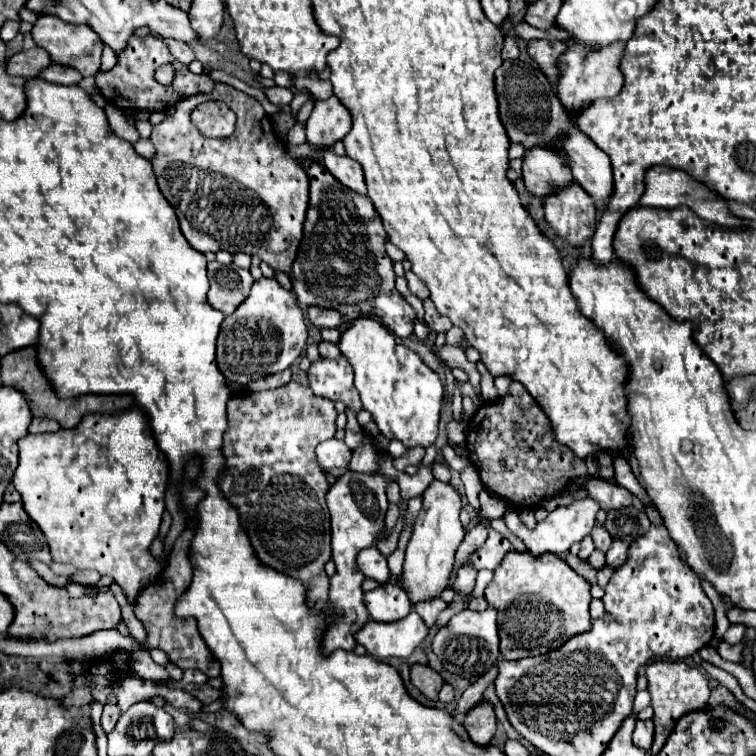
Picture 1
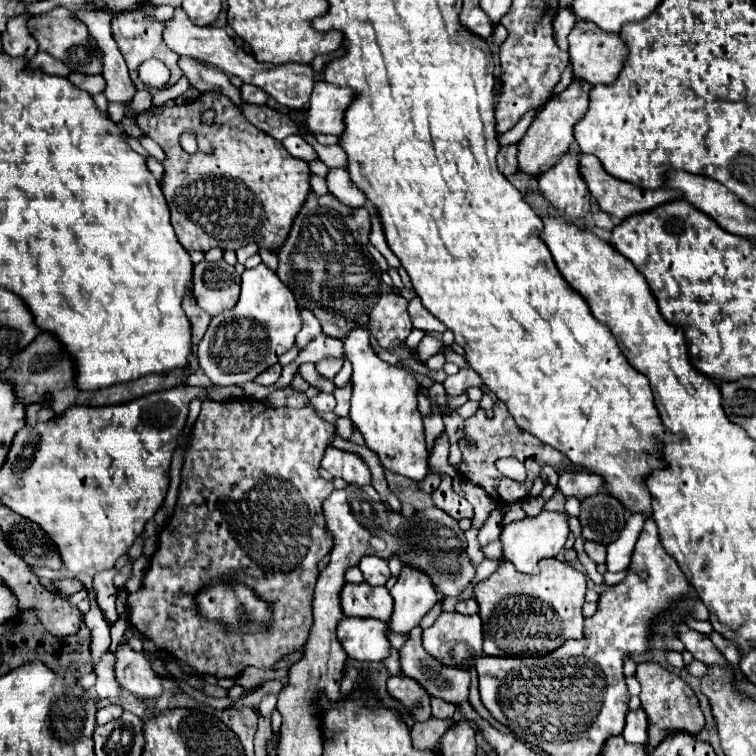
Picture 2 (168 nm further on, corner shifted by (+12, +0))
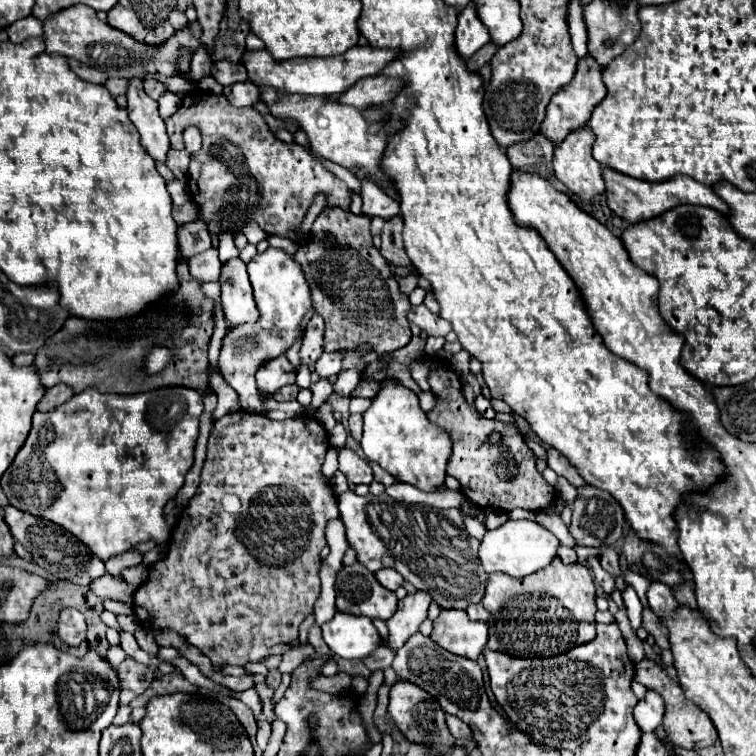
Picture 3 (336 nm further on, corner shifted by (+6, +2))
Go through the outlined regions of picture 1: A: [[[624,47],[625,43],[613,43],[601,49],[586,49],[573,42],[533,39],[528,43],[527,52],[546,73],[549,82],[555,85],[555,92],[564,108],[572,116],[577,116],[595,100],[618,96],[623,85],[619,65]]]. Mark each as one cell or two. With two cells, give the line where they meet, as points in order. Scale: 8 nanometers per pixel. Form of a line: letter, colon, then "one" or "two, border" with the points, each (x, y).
A: two, border (569, 43), (556, 58), (555, 85)

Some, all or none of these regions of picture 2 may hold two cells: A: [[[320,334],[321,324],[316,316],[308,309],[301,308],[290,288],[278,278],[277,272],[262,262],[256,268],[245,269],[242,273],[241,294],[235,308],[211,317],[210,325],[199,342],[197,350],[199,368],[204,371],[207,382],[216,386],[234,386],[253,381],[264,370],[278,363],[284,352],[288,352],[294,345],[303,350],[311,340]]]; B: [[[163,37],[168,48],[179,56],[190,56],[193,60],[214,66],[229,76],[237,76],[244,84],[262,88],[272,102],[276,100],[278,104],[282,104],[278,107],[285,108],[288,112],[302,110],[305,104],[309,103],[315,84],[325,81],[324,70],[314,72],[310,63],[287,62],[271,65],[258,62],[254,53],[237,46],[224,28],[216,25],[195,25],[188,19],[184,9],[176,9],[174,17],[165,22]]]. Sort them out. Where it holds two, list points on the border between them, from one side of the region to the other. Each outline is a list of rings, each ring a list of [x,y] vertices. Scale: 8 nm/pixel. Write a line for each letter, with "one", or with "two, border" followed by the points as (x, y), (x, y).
A: two, border (302, 308), (300, 310), (302, 324), (295, 335), (295, 344)
B: one

